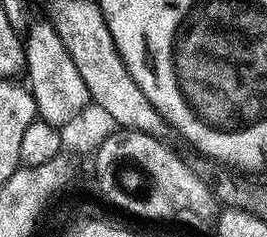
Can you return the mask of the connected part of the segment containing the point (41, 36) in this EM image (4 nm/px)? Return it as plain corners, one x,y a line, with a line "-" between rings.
34,24
25,35
24,45
25,73
30,74
28,89
38,106
38,118
57,128
80,118
85,107
91,105
90,93
84,80
80,80
80,72
76,72
76,64
72,64
72,56
68,56
68,48
64,48
60,36
56,36
48,24

